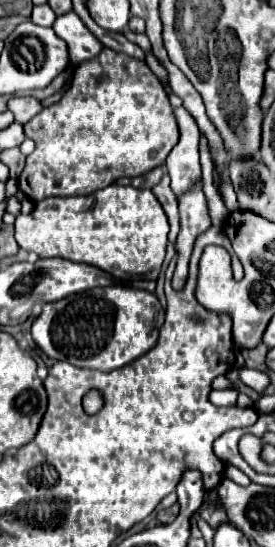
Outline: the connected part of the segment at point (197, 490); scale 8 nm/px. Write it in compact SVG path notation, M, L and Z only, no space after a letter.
M185 470L181 482L177 484L175 494L181 498L181 512L179 514L193 514L205 498L203 476L199 470Z

